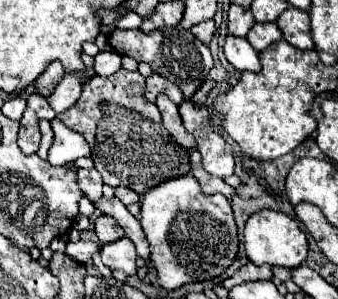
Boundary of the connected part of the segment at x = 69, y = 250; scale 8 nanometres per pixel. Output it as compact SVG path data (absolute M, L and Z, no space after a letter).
M78 240L78 242L68 242L66 246L66 254L74 260L78 260L80 264L84 264L88 258L92 258L94 252L98 252L98 244L94 242L86 242L86 240Z

